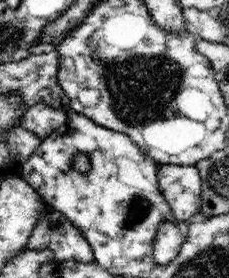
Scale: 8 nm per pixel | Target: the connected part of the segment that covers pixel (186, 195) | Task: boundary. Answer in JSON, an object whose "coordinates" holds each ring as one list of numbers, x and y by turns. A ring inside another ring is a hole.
{"coordinates":[[160,164,157,178,162,196,176,222,195,222,202,206,202,178,198,168]]}

